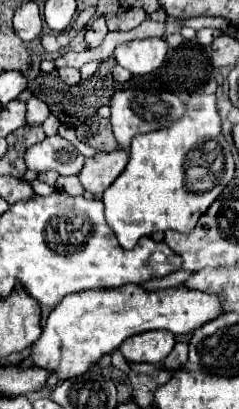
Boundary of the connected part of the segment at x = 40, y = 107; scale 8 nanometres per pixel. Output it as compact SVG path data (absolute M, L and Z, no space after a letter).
M32 97L28 101L28 123L30 125L42 125L44 119L48 117L48 113L50 113L48 105L44 101L40 101L38 97Z

